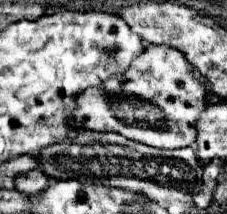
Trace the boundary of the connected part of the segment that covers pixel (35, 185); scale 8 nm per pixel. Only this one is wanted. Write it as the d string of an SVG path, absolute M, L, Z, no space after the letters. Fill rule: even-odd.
M36 168L36 170L32 170L32 172L28 172L28 174L20 176L20 178L16 178L16 190L28 192L28 194L34 194L34 192L38 194L38 192L46 190L50 186L50 182L52 180L48 180L48 176L44 176L40 172L40 168Z

